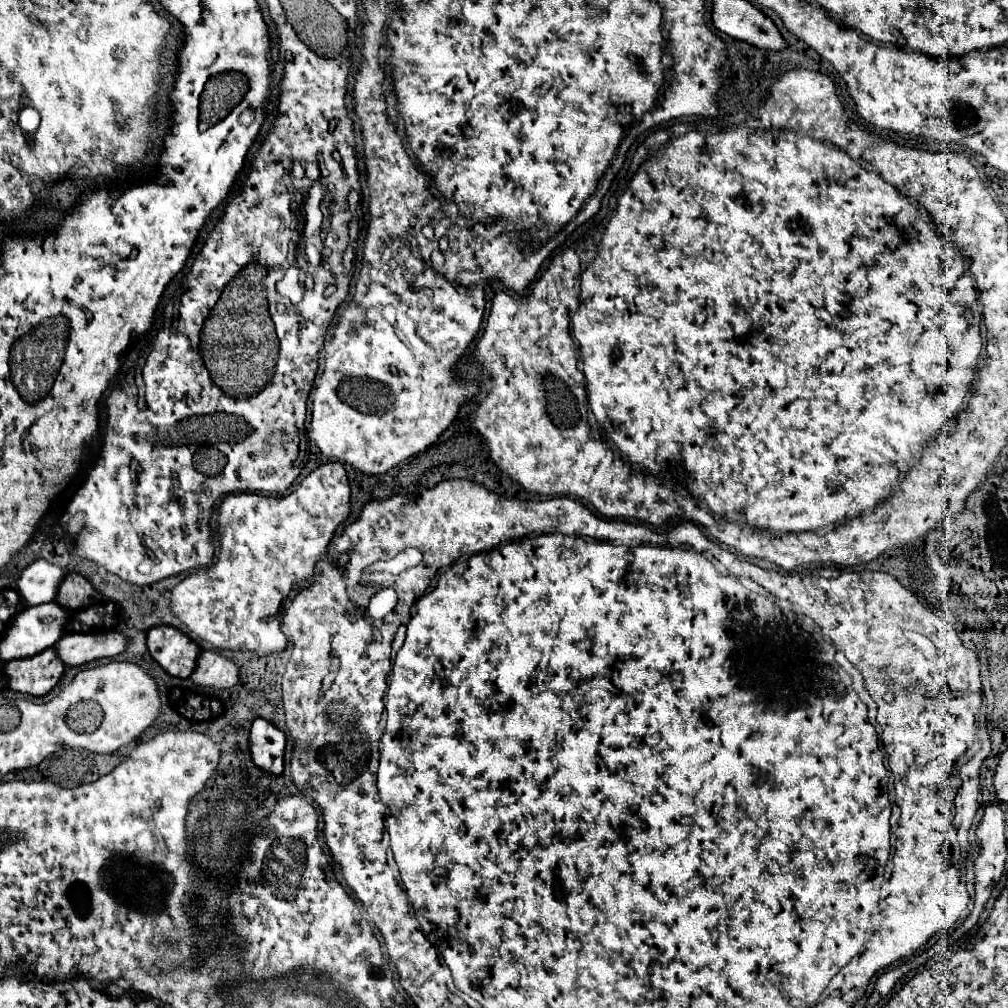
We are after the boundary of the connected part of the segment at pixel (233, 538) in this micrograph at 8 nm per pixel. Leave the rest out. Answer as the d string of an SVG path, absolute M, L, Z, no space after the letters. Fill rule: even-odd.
M333 462L319 466L287 496L259 496L259 494L229 494L219 506L221 550L211 568L201 568L189 574L173 588L171 608L187 624L187 628L201 640L221 650L251 650L259 656L285 650L287 638L281 632L277 612L291 588L313 576L317 560L325 554L329 540L337 526L349 516L349 482L343 464Z

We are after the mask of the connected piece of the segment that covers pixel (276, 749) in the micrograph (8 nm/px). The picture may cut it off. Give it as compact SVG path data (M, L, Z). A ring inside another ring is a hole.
M255 718L251 726L251 758L253 762L271 774L283 772L283 754L285 754L285 734L265 718Z

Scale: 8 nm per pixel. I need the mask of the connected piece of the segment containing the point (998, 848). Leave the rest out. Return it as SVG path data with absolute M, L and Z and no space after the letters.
M991 800L985 806L983 820L977 828L977 842L981 842L981 856L975 860L975 910L969 916L965 930L975 926L991 890L999 882L1005 860L1007 860L1007 840L1005 840L1005 812L999 800Z

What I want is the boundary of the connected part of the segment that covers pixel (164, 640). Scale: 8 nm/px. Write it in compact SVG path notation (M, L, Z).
M173 626L151 628L147 632L147 648L163 670L179 678L189 678L201 654L201 648Z

